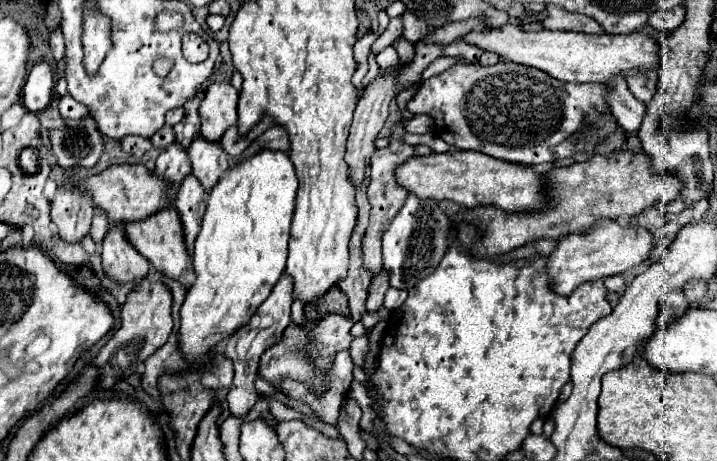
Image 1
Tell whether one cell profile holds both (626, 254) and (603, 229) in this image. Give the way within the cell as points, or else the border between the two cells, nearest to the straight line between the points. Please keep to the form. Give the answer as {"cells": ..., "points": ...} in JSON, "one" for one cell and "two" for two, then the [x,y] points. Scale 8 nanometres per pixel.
{"cells":"one","points":[[613,246]]}

